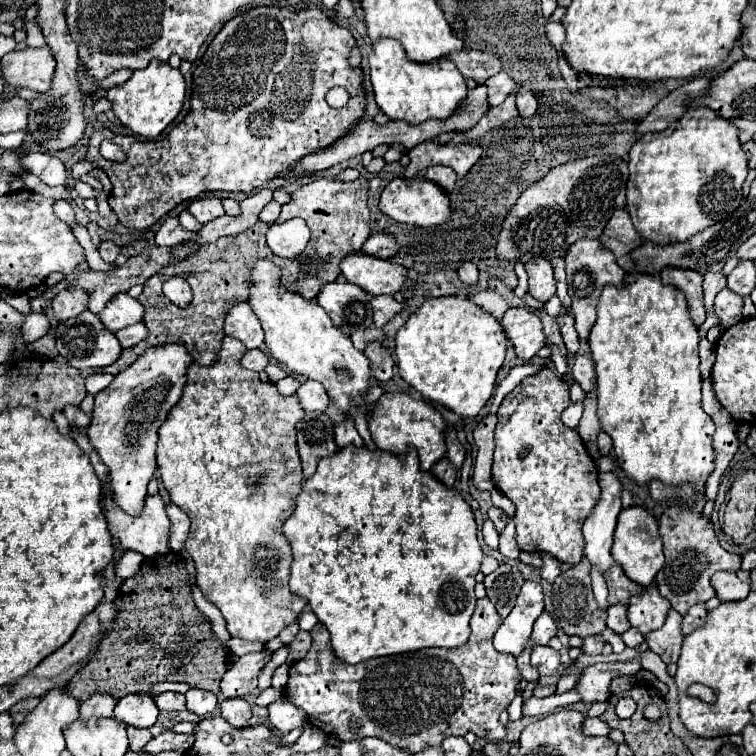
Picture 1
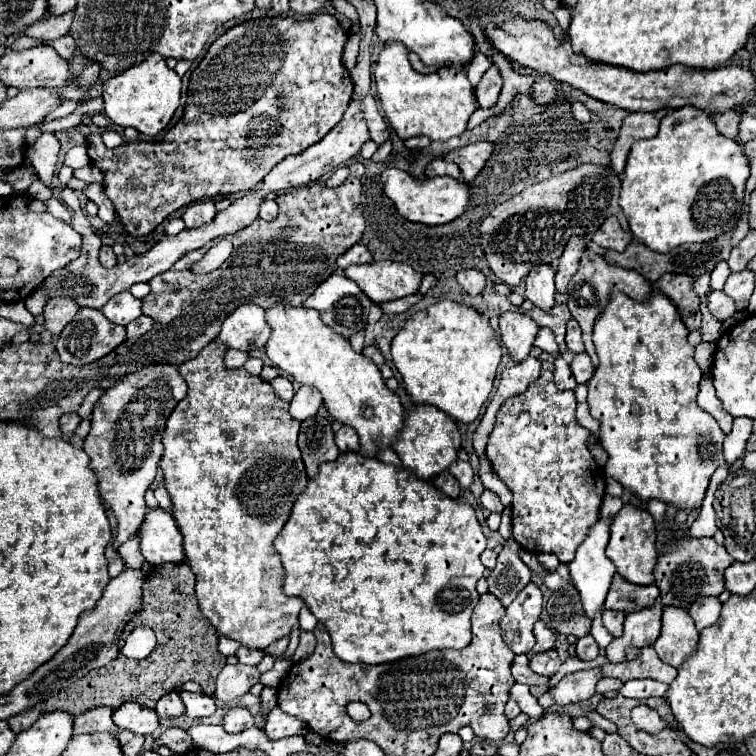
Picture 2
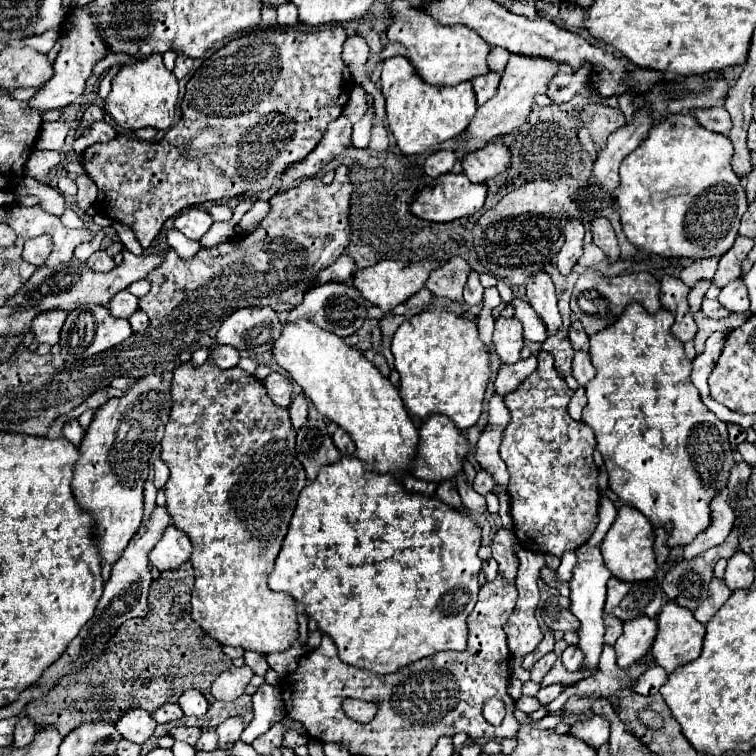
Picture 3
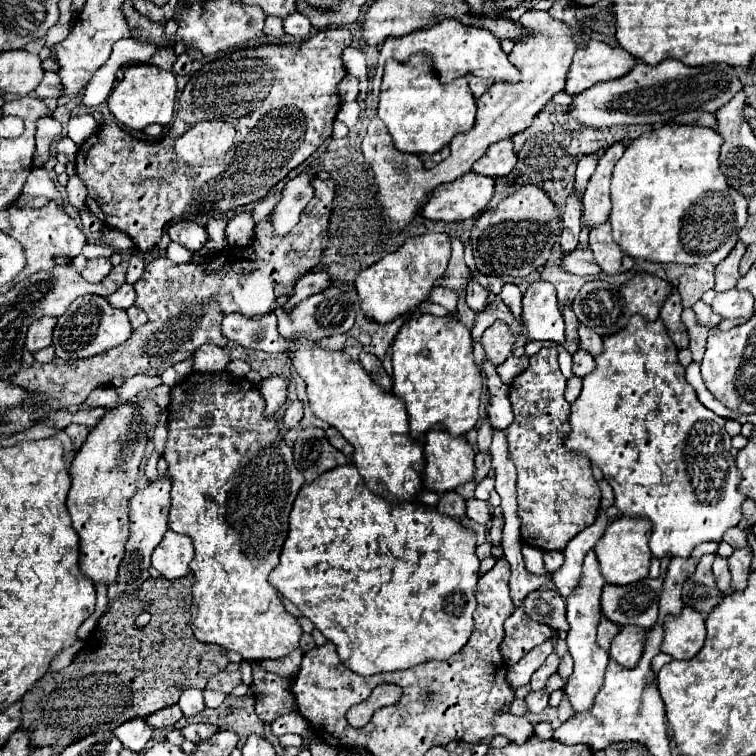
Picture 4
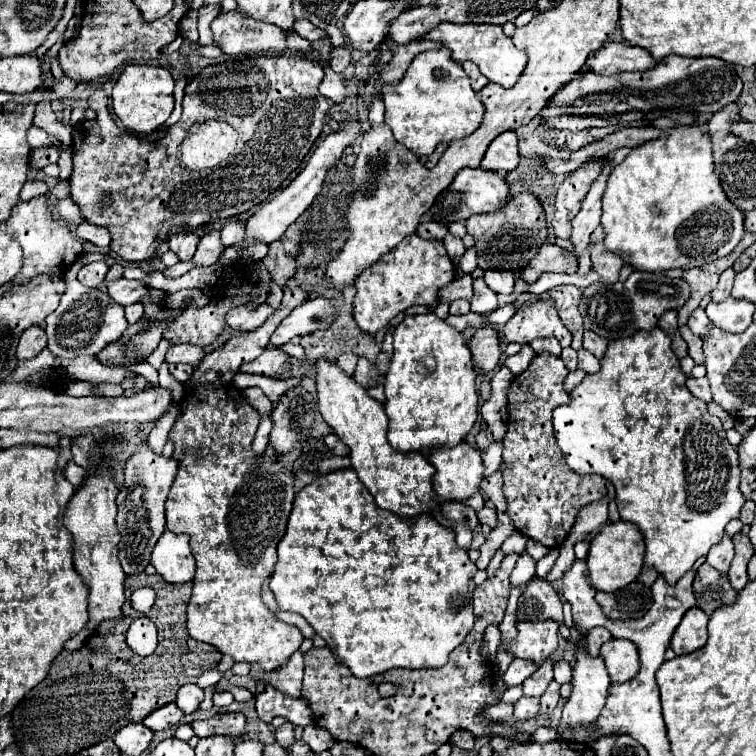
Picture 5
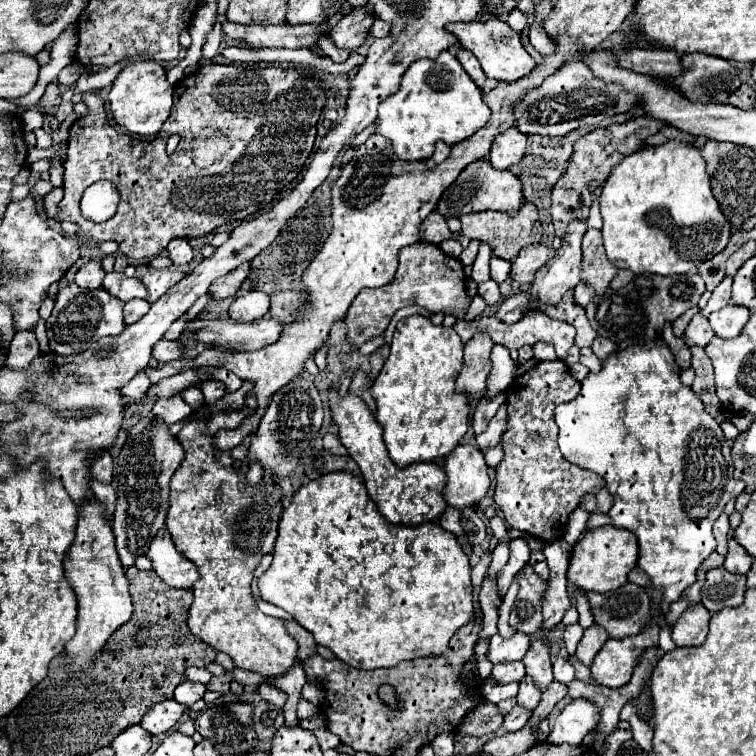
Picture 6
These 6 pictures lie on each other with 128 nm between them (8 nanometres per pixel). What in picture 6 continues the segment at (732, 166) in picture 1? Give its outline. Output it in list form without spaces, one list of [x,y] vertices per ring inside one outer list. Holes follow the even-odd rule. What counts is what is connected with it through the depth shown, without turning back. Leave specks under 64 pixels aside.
[[[670,140],[662,146],[642,148],[612,168],[602,194],[600,194],[600,214],[604,218],[602,236],[608,260],[620,270],[632,270],[634,274],[686,274],[698,262],[708,260],[722,252],[730,238],[730,224],[720,212],[718,202],[710,192],[710,178],[706,174],[706,164],[696,146]]]

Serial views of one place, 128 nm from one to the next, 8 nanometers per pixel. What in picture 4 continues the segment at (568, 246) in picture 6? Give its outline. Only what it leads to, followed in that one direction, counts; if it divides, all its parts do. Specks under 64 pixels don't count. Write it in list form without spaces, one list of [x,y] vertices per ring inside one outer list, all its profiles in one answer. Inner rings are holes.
[[[616,142],[612,144],[606,154],[598,160],[598,166],[588,182],[588,188],[582,196],[584,202],[584,216],[582,216],[582,226],[588,230],[596,224],[602,224],[608,220],[610,214],[610,178],[616,162],[622,158],[624,144]]]

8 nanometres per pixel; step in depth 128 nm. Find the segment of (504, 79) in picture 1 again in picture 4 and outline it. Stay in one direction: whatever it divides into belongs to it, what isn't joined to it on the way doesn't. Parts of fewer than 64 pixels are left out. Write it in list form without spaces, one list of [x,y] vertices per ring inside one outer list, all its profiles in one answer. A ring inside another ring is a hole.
[[[468,74],[468,76],[466,76],[466,80],[468,80],[470,90],[472,90],[472,94],[474,94],[476,98],[480,98],[480,96],[490,88],[490,80],[478,78],[478,76],[474,76],[474,74]]]

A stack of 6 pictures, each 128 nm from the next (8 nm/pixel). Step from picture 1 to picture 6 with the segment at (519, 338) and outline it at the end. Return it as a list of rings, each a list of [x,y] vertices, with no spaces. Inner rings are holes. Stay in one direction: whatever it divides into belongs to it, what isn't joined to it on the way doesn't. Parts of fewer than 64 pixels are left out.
[[[484,332],[476,334],[464,346],[464,364],[462,372],[456,378],[456,392],[464,392],[470,402],[486,394],[486,384],[492,372],[492,360],[490,360],[492,346],[494,342]]]

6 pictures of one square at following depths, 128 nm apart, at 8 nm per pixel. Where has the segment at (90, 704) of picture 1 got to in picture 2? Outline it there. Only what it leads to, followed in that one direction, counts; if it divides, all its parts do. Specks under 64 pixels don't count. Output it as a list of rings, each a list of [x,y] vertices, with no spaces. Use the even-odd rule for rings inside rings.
[[[98,706],[74,718],[74,736],[80,734],[94,734],[94,732],[108,732],[118,736],[120,730],[112,722],[112,710],[106,706]]]

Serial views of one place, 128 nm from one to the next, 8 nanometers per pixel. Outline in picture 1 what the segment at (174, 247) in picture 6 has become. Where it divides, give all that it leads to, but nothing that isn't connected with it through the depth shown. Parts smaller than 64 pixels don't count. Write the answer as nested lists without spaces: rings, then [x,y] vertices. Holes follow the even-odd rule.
[[[202,196],[202,198],[192,200],[192,202],[188,204],[188,212],[190,212],[200,224],[206,224],[206,222],[222,216],[222,214],[224,214],[224,208],[222,208],[218,196]]]

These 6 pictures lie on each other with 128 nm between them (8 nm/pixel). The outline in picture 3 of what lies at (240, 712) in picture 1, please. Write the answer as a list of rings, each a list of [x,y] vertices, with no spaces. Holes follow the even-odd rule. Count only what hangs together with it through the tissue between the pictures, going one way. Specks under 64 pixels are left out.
[[[228,718],[228,720],[224,720],[220,726],[216,726],[218,748],[220,750],[230,750],[234,746],[234,742],[238,742],[242,730],[244,730],[242,718]]]

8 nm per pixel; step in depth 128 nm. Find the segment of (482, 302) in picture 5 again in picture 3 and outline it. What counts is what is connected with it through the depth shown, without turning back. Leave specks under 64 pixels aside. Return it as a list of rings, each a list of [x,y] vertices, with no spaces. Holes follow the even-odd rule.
[[[472,272],[468,276],[468,282],[466,282],[466,288],[464,288],[464,300],[468,306],[476,306],[482,302],[482,294],[484,294],[484,288],[478,280],[478,272]]]

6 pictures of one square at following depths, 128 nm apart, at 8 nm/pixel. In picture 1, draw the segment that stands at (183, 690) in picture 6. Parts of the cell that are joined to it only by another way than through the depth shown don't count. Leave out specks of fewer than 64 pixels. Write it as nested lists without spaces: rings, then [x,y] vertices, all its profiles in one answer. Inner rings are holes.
[[[190,688],[186,692],[186,706],[190,712],[198,714],[200,718],[212,714],[216,710],[216,696],[212,692],[206,692],[206,690],[200,690],[200,688]]]

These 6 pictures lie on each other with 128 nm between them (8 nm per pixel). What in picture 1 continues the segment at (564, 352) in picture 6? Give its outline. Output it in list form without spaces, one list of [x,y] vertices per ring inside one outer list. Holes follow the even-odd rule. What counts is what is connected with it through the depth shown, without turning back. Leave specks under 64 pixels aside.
[[[530,260],[526,262],[526,272],[528,272],[528,292],[532,294],[532,298],[536,298],[538,302],[546,302],[556,294],[550,262]]]

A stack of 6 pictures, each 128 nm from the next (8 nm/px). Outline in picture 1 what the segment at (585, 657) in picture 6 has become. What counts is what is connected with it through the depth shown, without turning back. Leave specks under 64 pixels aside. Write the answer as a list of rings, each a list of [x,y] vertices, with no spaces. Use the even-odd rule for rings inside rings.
[[[614,604],[614,606],[608,606],[608,612],[606,612],[606,626],[618,634],[626,632],[630,628],[628,620],[626,620],[626,606],[624,604]]]

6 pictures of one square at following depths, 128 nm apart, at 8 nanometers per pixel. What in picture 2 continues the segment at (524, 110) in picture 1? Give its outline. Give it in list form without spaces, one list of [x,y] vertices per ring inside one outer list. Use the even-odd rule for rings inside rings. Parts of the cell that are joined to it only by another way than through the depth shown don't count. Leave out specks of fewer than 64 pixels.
[[[536,78],[532,98],[534,98],[538,104],[548,104],[548,102],[556,100],[556,96],[558,96],[558,90],[556,90],[556,86],[554,86],[550,80],[546,80],[546,78]]]

